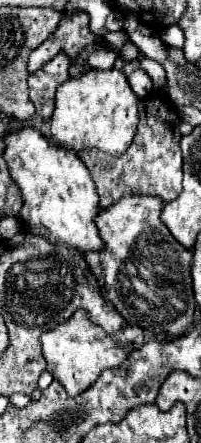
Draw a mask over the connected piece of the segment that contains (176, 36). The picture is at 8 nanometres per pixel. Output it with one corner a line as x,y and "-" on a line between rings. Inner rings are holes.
171,25
171,27
167,27
165,29
165,33
161,35
161,39
167,43
167,45
171,45
171,47
179,47
179,49
183,49
183,31
179,29
179,25

